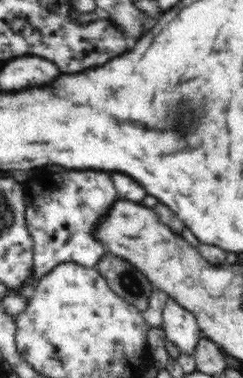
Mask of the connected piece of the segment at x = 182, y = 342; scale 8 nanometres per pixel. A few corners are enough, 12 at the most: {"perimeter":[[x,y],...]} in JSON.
{"perimeter":[[173,298],[162,314],[166,338],[194,356],[203,337],[196,317]]}

